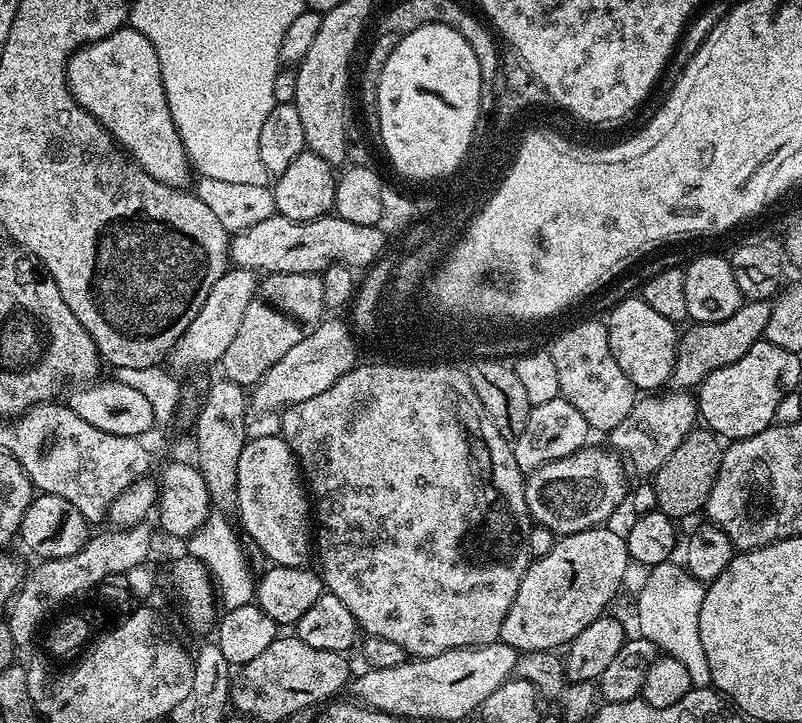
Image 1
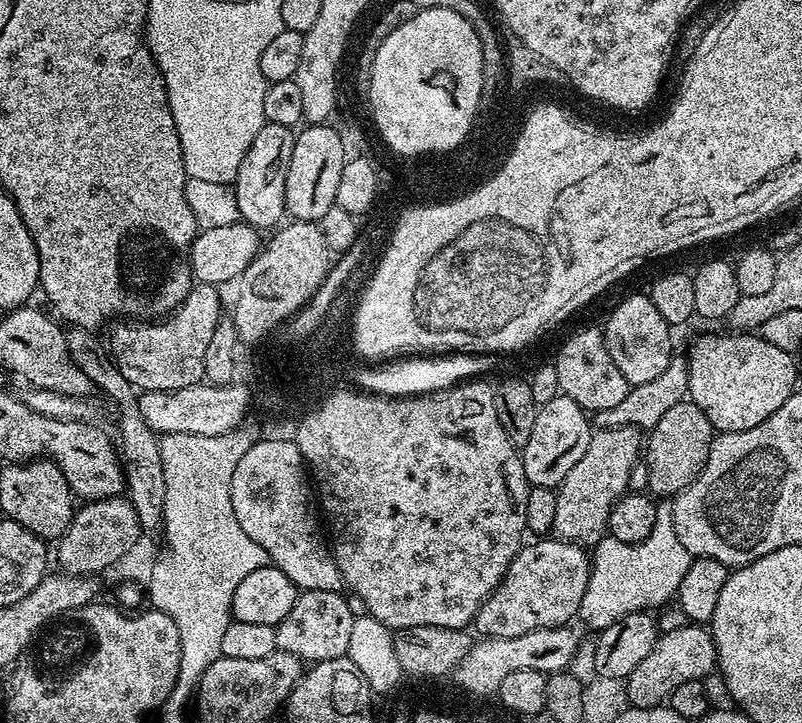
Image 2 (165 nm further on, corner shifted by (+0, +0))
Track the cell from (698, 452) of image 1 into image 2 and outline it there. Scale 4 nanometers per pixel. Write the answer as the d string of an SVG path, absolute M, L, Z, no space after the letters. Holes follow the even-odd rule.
M691 399L672 407L646 436L646 463L650 470L648 492L656 498L672 498L696 481L712 449L714 429L710 418Z

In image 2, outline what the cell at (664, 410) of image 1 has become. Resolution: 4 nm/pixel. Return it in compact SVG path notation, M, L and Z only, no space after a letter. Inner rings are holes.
M604 428L593 431L590 446L586 446L586 454L582 454L574 470L566 474L556 492L558 511L554 513L552 527L555 539L581 546L599 544L608 532L610 510L628 492L630 470L634 470L641 456L642 436L637 429Z

